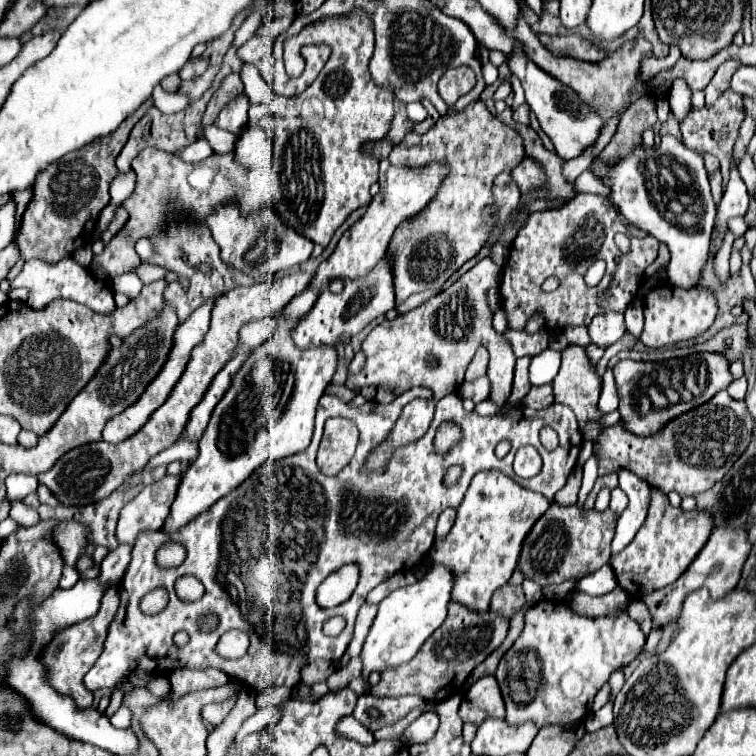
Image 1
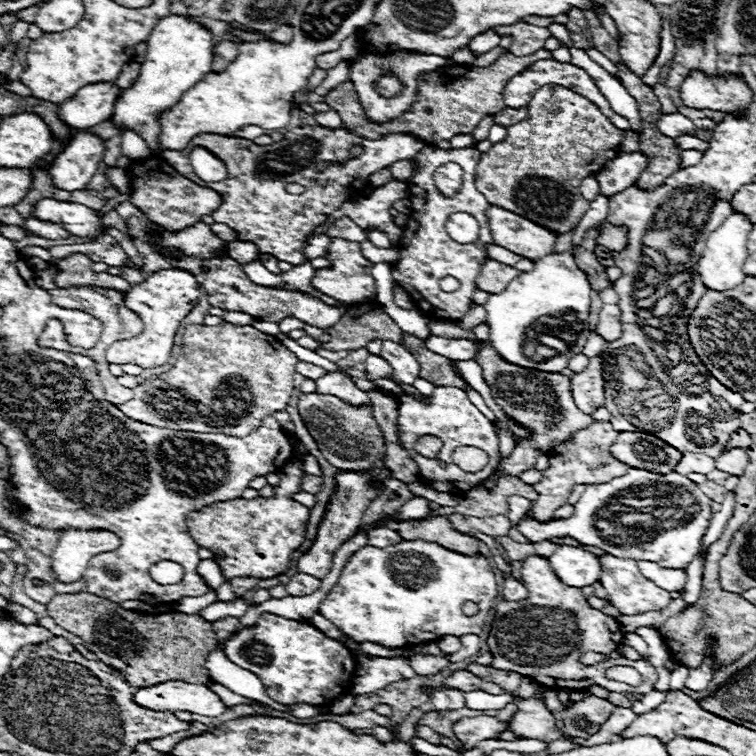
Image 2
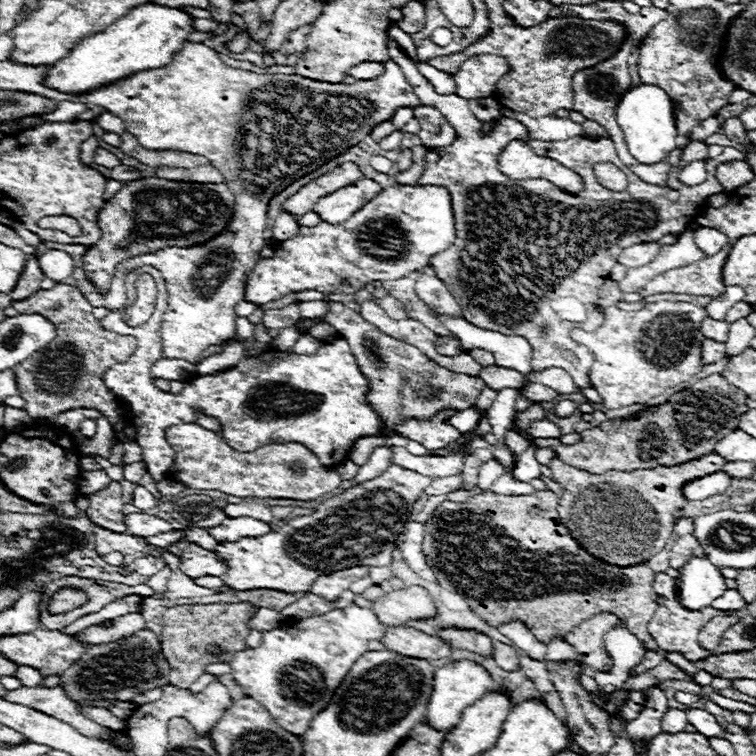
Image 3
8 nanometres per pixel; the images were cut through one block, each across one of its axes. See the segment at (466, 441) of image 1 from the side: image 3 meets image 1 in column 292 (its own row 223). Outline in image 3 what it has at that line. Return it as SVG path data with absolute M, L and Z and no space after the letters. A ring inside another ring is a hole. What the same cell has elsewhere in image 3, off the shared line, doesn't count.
M390 40L386 48L390 58L402 68L406 80L412 84L414 94L422 100L422 104L436 106L456 130L456 134L460 134L450 146L424 151L424 172L416 182L420 186L444 186L452 198L456 240L448 250L432 256L430 266L434 270L448 270L444 280L448 290L460 290L458 294L468 298L468 302L462 304L468 322L506 335L526 336L534 348L532 370L546 370L554 366L564 368L580 390L590 386L588 370L594 362L594 354L584 344L574 342L570 338L570 330L594 330L602 324L602 314L588 310L588 320L574 324L562 320L550 308L550 302L558 296L578 296L580 302L596 302L600 286L616 264L618 248L628 248L642 242L658 242L666 234L682 234L686 224L696 216L698 208L706 204L710 194L726 192L718 184L714 168L722 162L740 160L744 154L732 146L724 146L718 158L710 158L706 144L690 141L684 148L680 166L686 166L694 160L704 160L708 176L702 184L686 186L676 178L676 174L670 174L670 186L666 188L672 190L666 190L640 182L626 168L626 176L630 178L628 190L610 192L602 188L592 174L592 166L596 162L612 162L614 166L622 164L610 138L592 140L578 136L562 142L530 140L528 144L540 156L550 156L568 168L574 168L584 180L584 192L572 196L554 188L554 184L548 180L516 182L498 172L496 156L510 140L526 138L526 128L512 118L500 116L496 118L496 128L488 134L482 134L484 122L468 110L464 98L456 94L438 96L434 86L416 70L414 62L400 50L396 42ZM520 264L528 266L526 274L522 272L524 268L520 268ZM496 300L500 300L500 308L496 306ZM506 302L508 308L504 308ZM542 324L546 324L546 330L542 330Z

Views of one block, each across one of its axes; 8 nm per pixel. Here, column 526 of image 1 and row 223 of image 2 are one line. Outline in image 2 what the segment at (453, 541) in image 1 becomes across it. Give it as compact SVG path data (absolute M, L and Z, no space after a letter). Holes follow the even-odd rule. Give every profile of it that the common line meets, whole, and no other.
M492 206L486 216L494 244L530 260L538 260L552 252L556 234L550 230L498 206Z

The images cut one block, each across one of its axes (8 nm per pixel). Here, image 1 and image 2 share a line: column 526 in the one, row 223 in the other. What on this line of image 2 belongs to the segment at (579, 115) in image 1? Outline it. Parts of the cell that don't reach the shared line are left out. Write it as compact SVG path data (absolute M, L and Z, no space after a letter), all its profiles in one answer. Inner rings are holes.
M40 200L34 210L34 218L52 220L66 228L72 236L98 236L106 234L102 218L84 204L76 202L58 202L58 200Z

